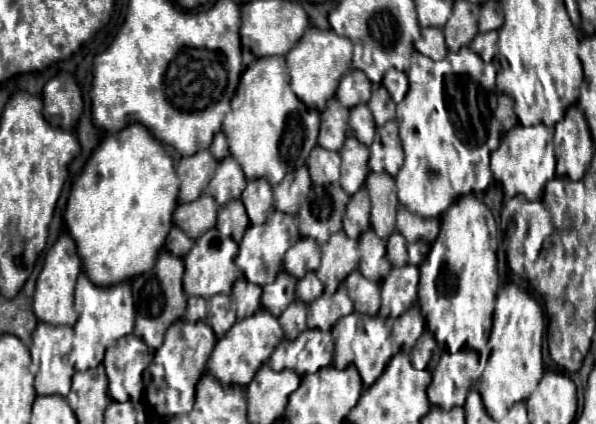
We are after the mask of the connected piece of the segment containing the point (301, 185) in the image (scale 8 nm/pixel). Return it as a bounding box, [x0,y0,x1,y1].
[274,166,312,213]

